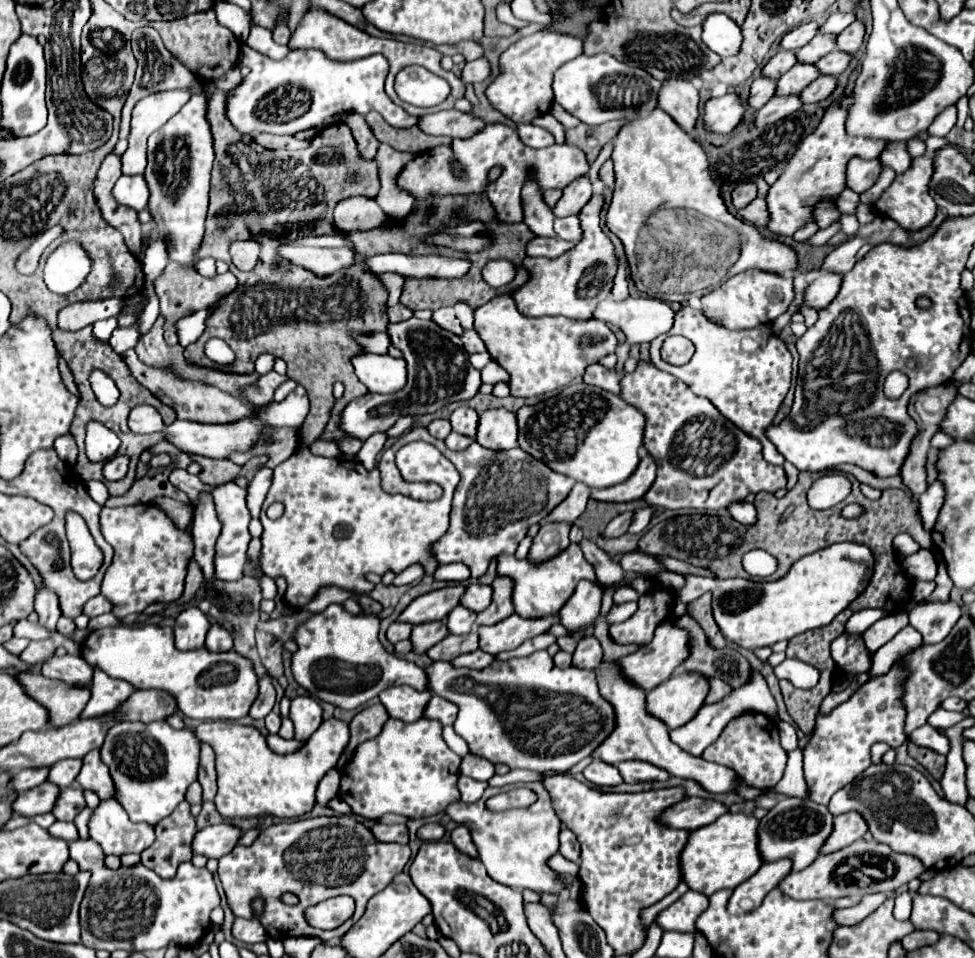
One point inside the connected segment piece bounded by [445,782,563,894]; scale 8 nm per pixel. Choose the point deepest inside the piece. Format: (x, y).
(514, 846)

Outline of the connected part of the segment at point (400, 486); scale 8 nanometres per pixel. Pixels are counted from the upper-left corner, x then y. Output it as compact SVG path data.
M413 426L407 434L397 438L397 442L385 450L385 454L379 460L381 470L381 488L389 494L401 494L403 490L409 490L409 498L419 500L437 500L443 490L439 484L431 482L411 482L407 484L401 476L401 472L395 466L395 452L413 442L413 440L425 440L437 446L459 470L461 482L453 496L453 510L451 510L451 526L443 538L435 542L435 554L441 564L447 562L463 562L469 566L471 576L479 578L485 574L489 562L497 558L501 552L515 554L519 542L525 538L531 524L541 522L545 516L551 514L551 510L567 498L571 492L575 480L563 474L553 472L547 468L541 460L535 460L531 454L523 452L521 448L511 448L503 452L487 450L481 444L473 442L463 452L453 452L445 446L443 440L433 438L427 428Z

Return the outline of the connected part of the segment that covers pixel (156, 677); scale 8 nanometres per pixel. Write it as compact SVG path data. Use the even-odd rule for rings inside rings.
M145 624L139 628L103 628L95 630L87 636L83 650L83 658L91 666L99 666L105 674L117 680L125 680L133 684L135 688L159 688L167 690L177 698L179 710L195 720L239 720L249 714L251 704L255 702L259 694L259 678L255 674L253 662L245 656L241 656L235 650L229 652L209 652L207 648L187 650L181 652L175 648L173 642L173 628L169 626L157 626L157 624Z

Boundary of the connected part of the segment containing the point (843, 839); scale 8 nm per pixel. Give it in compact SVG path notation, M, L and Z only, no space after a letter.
M859 812L839 814L835 816L835 830L827 838L827 844L821 848L821 854L831 854L853 844L855 840L863 838L865 832L867 832L867 822L863 820L863 816L859 816Z

